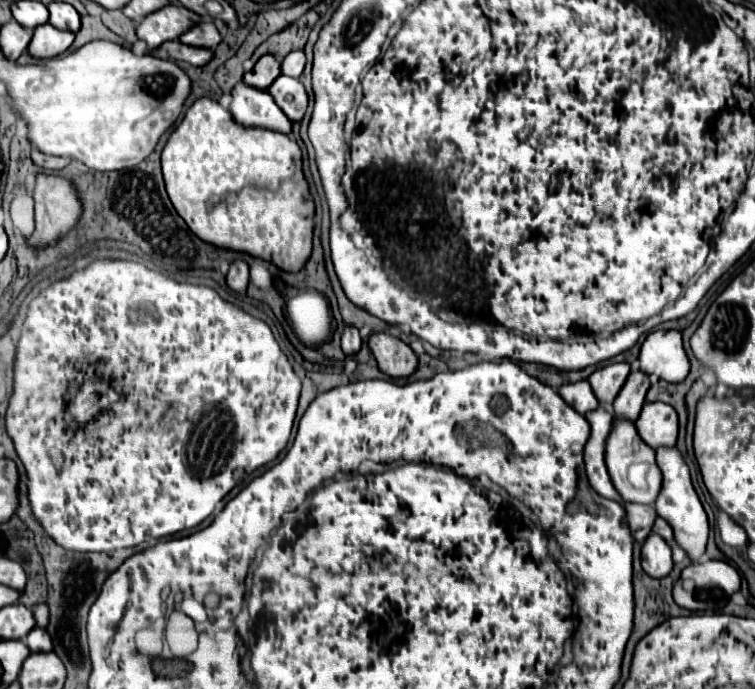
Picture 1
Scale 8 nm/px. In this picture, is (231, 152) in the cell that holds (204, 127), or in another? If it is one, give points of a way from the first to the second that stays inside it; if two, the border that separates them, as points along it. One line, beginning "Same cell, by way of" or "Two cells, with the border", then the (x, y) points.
Same cell, by way of (217, 138)

